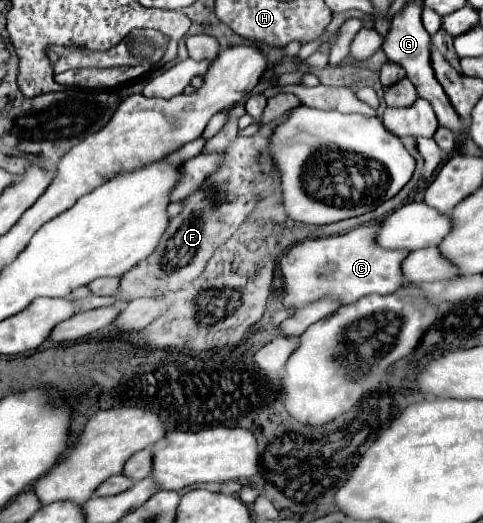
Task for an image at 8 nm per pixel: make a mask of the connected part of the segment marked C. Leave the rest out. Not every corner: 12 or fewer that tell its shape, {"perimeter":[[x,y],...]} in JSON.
{"perimeter":[[380,224],[282,256],[284,306],[352,304],[404,284]]}

